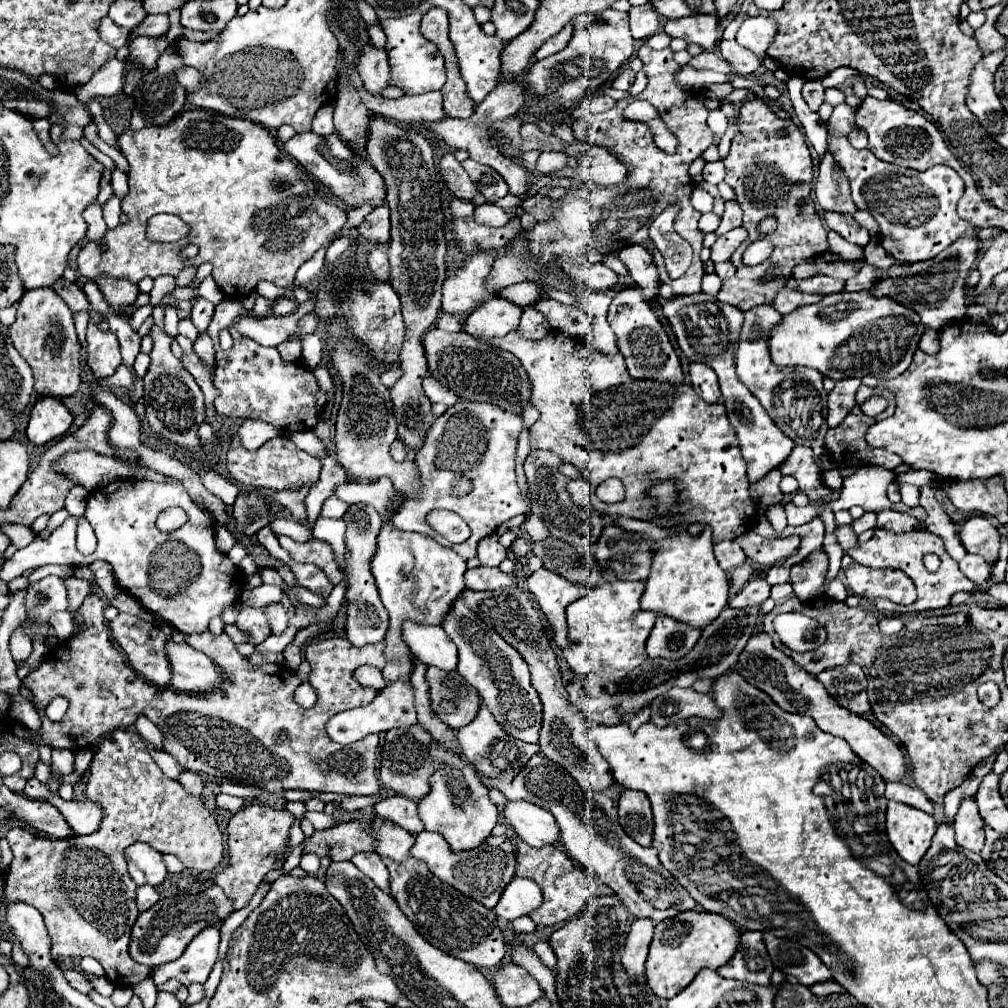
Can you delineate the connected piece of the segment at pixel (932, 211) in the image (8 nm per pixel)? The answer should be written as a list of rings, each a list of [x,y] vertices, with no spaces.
[[[828,135],[828,151],[834,155],[834,163],[838,163],[846,173],[856,207],[872,213],[878,221],[880,243],[894,259],[904,263],[928,261],[958,237],[976,235],[976,225],[970,225],[956,213],[956,203],[964,193],[964,183],[954,169],[936,165],[918,171],[890,165],[876,159],[868,149],[854,149],[846,135]]]

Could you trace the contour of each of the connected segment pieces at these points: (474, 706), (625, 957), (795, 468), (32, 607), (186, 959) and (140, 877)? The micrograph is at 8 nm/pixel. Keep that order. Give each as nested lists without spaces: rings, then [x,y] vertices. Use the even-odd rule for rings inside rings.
[[[428,667],[426,681],[430,685],[432,711],[450,729],[458,731],[476,717],[482,699],[474,687],[462,681],[460,673]]]
[[[636,919],[630,925],[626,941],[620,949],[620,961],[632,981],[640,981],[640,977],[644,975],[644,963],[648,957],[652,935],[654,935],[654,921],[650,919]]]
[[[804,445],[794,447],[794,451],[786,459],[786,463],[780,465],[780,473],[796,477],[800,491],[806,493],[810,501],[822,499],[822,497],[831,495],[835,491],[822,483],[820,471],[814,463],[814,453],[810,447],[804,447]]]
[[[56,575],[44,577],[42,581],[34,583],[28,589],[26,611],[40,623],[46,623],[48,617],[56,611],[66,611],[66,607],[68,607],[68,601],[66,601],[64,579]]]
[[[220,927],[202,929],[186,947],[182,957],[172,963],[160,965],[152,971],[155,985],[166,983],[168,979],[178,979],[182,985],[204,983],[216,963],[220,943]]]
[[[134,843],[124,849],[124,857],[128,861],[128,873],[136,881],[136,885],[160,885],[166,877],[166,865],[162,855],[146,843]]]

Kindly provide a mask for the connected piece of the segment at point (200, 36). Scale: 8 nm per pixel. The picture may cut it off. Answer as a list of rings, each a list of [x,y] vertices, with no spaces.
[[[182,27],[182,31],[184,31],[184,37],[188,37],[188,39],[192,39],[192,41],[210,41],[210,39],[214,39],[218,34],[216,32],[202,32],[202,31],[194,31],[192,29],[184,29]]]

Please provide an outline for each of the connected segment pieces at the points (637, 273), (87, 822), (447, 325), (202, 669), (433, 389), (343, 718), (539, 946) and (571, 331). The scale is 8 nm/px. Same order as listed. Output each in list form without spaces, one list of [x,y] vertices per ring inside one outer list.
[[[628,245],[618,251],[618,257],[630,269],[630,275],[634,283],[642,289],[646,301],[660,299],[660,291],[658,291],[660,279],[658,279],[658,269],[652,261],[652,255],[640,245]]]
[[[30,777],[24,795],[30,797],[30,793],[38,793],[36,799],[44,799],[52,803],[68,821],[68,825],[74,829],[76,835],[90,835],[100,827],[102,821],[102,807],[92,801],[64,801],[60,795],[52,793],[46,783],[40,783],[36,777]]]
[[[444,313],[438,323],[436,323],[438,329],[442,331],[448,331],[448,333],[456,333],[462,329],[462,321],[458,321],[458,317],[450,317],[450,313]]]
[[[166,643],[166,655],[170,657],[172,679],[170,685],[184,693],[208,693],[220,683],[220,673],[212,659],[192,649],[186,643]]]
[[[426,377],[422,381],[424,385],[424,393],[432,403],[444,403],[446,407],[452,407],[458,401],[456,393],[450,393],[450,389],[446,389],[444,385],[438,385],[438,381],[434,381],[434,377]]]
[[[396,681],[396,683],[390,683],[384,691],[380,691],[370,705],[342,711],[342,713],[330,717],[330,721],[326,723],[326,733],[332,741],[346,745],[346,743],[358,741],[370,733],[384,733],[388,729],[410,727],[414,723],[418,723],[416,709],[414,709],[414,689],[402,681]]]
[[[538,941],[532,949],[534,949],[534,951],[536,951],[536,955],[544,961],[544,965],[548,965],[550,969],[554,969],[554,967],[556,967],[556,955],[554,955],[554,951],[550,949],[548,941]]]
[[[538,299],[532,307],[546,317],[554,331],[562,331],[574,339],[584,339],[592,333],[592,319],[580,309],[562,305],[554,299]]]

